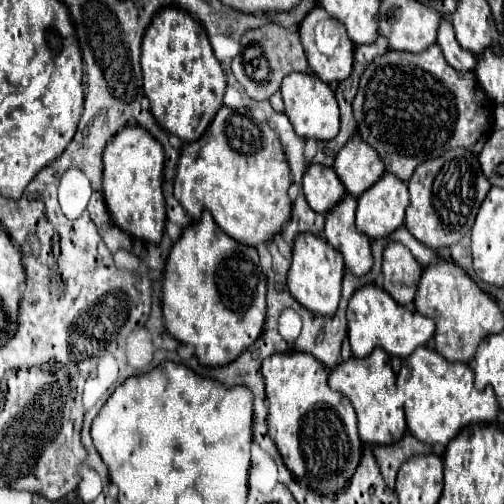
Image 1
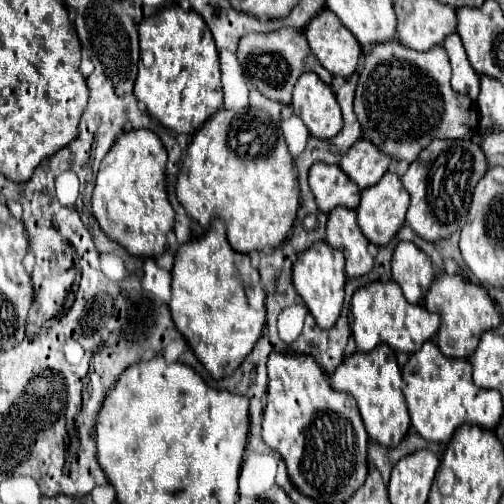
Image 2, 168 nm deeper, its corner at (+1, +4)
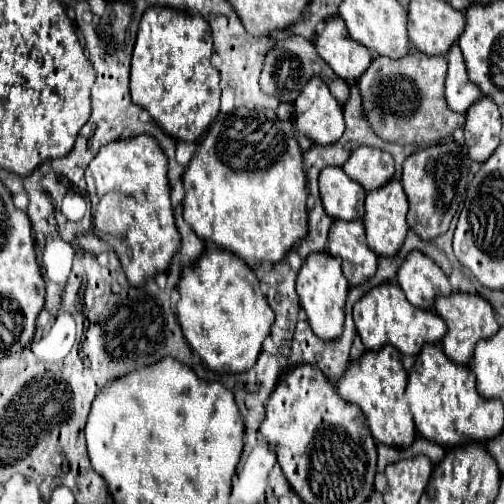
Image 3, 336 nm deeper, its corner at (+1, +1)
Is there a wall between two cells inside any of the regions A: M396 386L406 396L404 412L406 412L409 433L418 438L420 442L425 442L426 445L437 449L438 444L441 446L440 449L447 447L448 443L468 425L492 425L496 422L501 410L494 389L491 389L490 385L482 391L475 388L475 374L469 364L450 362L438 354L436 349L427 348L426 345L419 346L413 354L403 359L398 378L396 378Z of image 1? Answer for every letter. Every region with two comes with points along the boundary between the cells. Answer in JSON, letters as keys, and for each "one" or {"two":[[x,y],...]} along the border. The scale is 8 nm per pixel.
{"A":"one"}

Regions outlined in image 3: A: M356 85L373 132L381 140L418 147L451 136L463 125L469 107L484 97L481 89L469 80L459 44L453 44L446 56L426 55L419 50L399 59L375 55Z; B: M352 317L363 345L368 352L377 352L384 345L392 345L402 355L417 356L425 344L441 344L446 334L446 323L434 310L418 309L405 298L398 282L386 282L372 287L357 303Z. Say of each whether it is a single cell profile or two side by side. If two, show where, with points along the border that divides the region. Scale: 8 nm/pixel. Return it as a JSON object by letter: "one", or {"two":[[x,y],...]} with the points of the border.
{"A":{"two":[[446,56],[447,69],[443,96],[446,104],[452,110],[464,116]]},"B":"one"}

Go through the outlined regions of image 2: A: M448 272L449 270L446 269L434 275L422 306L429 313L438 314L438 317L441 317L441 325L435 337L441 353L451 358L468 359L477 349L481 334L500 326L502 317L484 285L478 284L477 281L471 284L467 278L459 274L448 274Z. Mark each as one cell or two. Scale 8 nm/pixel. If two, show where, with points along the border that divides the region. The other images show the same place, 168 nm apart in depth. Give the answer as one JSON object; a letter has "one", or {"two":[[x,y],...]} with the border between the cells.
{"A":"one"}

